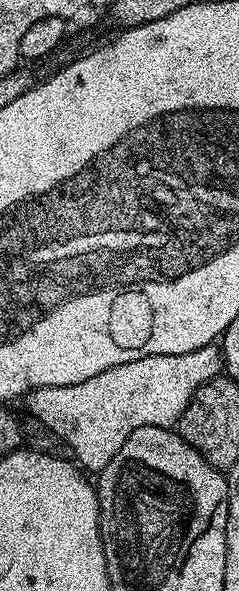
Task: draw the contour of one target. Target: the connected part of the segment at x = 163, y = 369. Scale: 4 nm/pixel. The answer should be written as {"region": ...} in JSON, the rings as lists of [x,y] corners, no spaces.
{"region":[[[216,343],[203,346],[199,350],[191,350],[187,354],[163,354],[132,360],[119,366],[111,366],[103,370],[103,374],[95,374],[95,378],[87,378],[87,382],[75,382],[71,386],[43,386],[34,388],[28,393],[29,412],[42,424],[46,433],[53,433],[62,445],[69,447],[72,459],[86,473],[100,474],[115,458],[115,454],[127,442],[127,438],[139,426],[159,426],[173,428],[177,419],[187,410],[187,402],[209,380],[214,380],[223,372],[223,353]]]}

